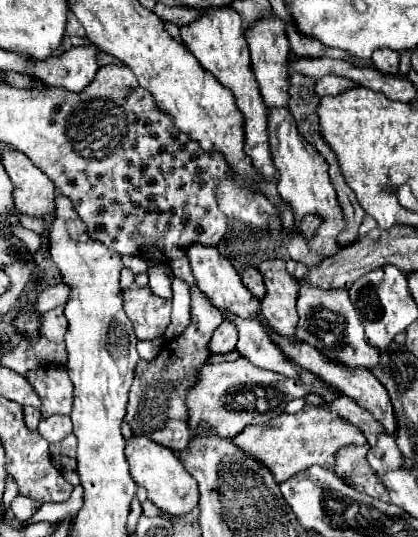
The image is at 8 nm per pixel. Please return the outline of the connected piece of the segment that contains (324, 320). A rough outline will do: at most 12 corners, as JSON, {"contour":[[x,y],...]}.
{"contour":[[299,263],[297,337],[349,367],[373,367],[345,289],[303,283]]}

